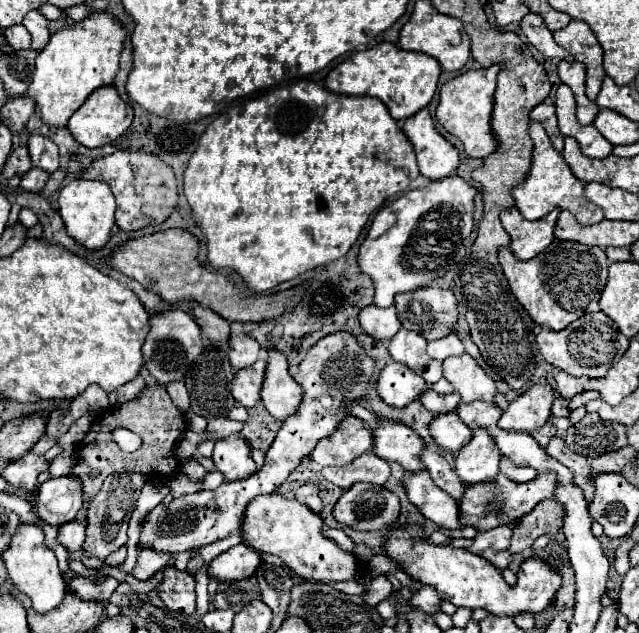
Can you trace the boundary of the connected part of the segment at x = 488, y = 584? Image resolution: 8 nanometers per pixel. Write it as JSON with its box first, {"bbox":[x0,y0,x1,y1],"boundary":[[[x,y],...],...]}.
{"bbox":[382,525,560,617],"boundary":[[[404,525],[392,529],[384,535],[386,547],[382,553],[390,557],[398,567],[408,573],[408,577],[420,581],[422,585],[434,587],[444,601],[450,601],[456,607],[468,609],[486,609],[492,615],[510,615],[516,617],[520,613],[542,613],[552,601],[556,591],[560,589],[560,575],[540,557],[530,557],[520,565],[518,583],[510,587],[500,571],[486,561],[466,549],[446,547],[446,545],[430,545],[426,543],[426,535],[418,525]]]}

